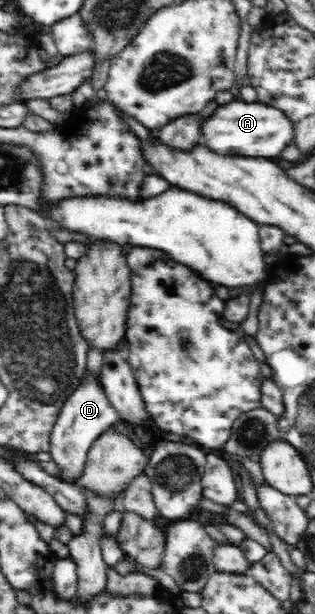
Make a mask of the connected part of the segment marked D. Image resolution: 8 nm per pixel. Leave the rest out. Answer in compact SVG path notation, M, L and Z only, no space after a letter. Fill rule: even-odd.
M88 370L86 376L81 378L70 396L66 398L66 402L63 402L62 410L60 410L54 430L52 430L49 452L52 455L52 461L63 473L63 476L58 478L66 483L78 481L86 466L87 450L90 450L94 440L98 438L98 434L104 434L108 426L114 425L114 422L119 420L117 410L111 406L111 400L106 395L103 384L100 384L94 378L94 374Z

